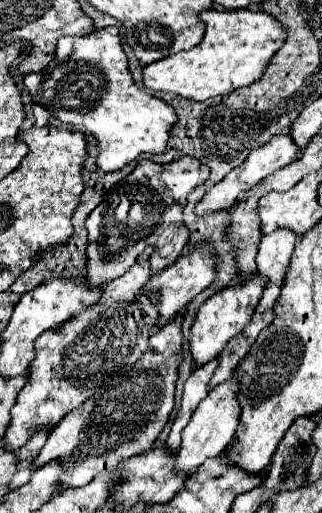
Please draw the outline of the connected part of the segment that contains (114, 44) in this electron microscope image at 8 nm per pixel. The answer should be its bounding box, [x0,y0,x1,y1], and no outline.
[24,28,178,172]

